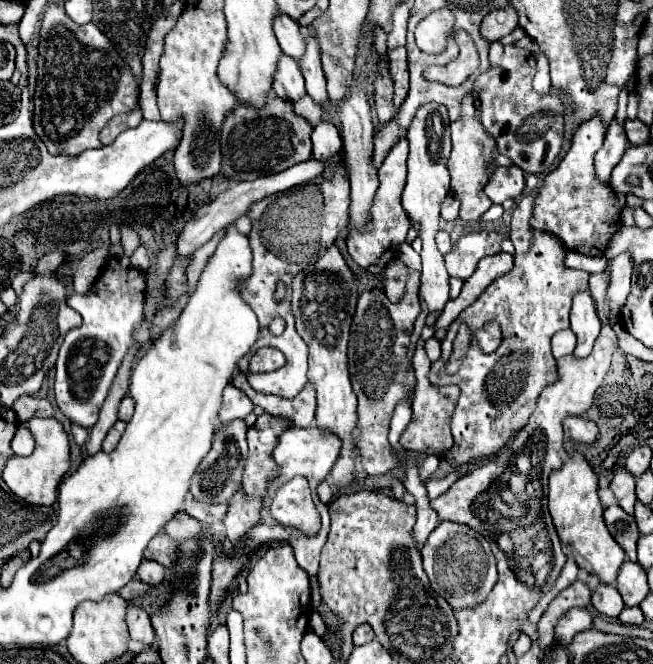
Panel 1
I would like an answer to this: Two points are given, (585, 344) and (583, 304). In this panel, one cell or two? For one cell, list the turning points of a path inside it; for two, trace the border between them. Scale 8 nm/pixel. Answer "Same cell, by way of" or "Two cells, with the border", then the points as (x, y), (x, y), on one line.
Same cell, by way of (589, 341), (581, 323)

